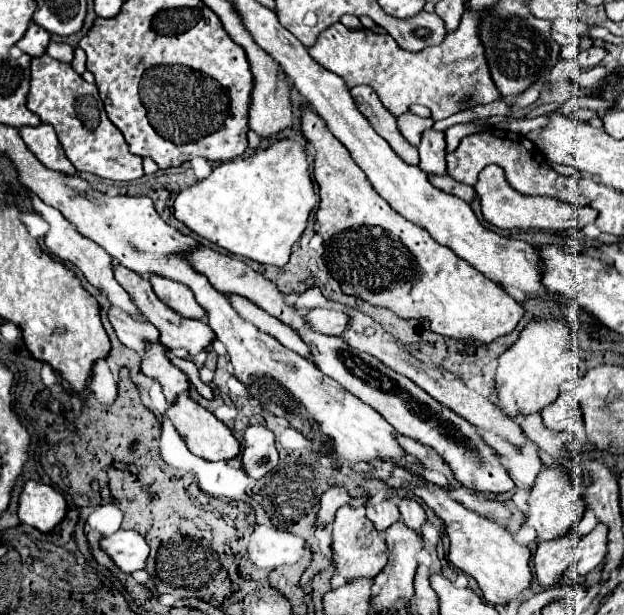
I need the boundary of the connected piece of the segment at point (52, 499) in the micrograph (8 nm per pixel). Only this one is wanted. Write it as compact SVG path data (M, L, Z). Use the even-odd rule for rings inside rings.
M27 481L21 491L17 515L21 523L27 523L41 533L53 533L67 515L67 499L51 485Z

